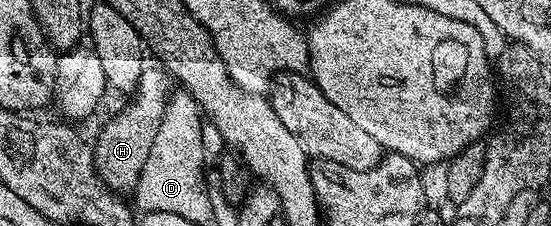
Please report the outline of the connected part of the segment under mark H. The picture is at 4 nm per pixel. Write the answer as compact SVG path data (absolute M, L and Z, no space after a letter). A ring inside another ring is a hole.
M145 60L144 66L141 67L141 77L136 88L130 93L132 102L121 113L114 114L101 127L100 134L97 135L96 141L94 140L92 158L96 164L96 173L106 188L117 195L131 194L142 175L142 167L146 167L150 147L154 147L154 135L158 135L162 115L170 104L168 81L170 82L170 74L159 61Z

